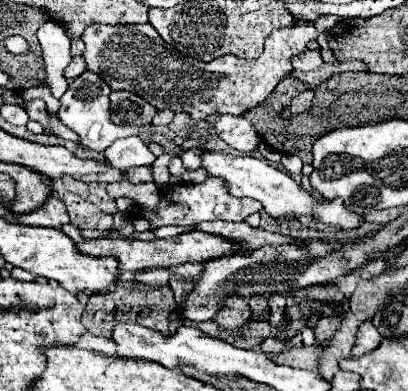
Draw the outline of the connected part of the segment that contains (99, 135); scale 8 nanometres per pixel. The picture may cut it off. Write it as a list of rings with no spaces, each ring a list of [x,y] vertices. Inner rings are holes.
[[[82,72],[78,78],[74,78],[68,84],[68,90],[64,92],[64,96],[60,98],[60,108],[58,108],[58,118],[62,120],[62,124],[66,124],[70,130],[74,130],[80,138],[82,144],[90,150],[96,152],[104,152],[118,138],[124,136],[132,136],[136,134],[150,134],[154,128],[152,126],[116,126],[110,122],[110,88],[108,84],[94,72]]]

